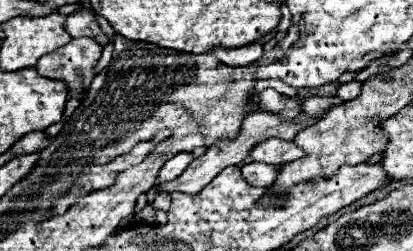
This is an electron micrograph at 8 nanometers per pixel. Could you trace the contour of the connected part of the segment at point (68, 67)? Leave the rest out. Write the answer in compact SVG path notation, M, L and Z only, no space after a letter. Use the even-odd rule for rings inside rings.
M88 37L72 39L68 45L58 47L52 55L44 55L36 63L36 71L48 79L60 79L68 85L70 95L84 93L94 79L94 63L100 59L102 47Z

